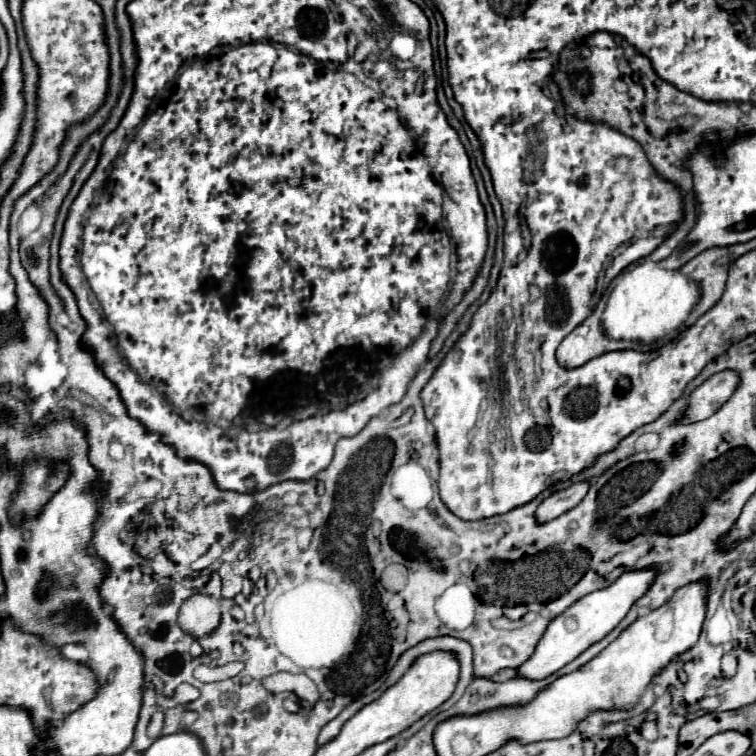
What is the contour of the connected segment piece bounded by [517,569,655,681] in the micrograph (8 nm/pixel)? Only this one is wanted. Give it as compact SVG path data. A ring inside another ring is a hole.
M641 569L641 571L627 571L623 573L615 583L601 591L593 591L585 595L581 601L573 603L565 613L561 613L557 619L553 619L537 643L535 653L517 669L517 675L523 679L531 681L541 681L561 667L565 667L569 661L573 661L579 653L583 653L589 645L601 641L609 631L615 629L615 625L627 615L631 609L633 601L637 601L653 583L655 573L651 569Z

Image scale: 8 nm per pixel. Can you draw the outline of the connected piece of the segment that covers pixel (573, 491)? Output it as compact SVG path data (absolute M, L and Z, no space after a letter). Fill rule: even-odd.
M581 481L581 483L571 485L569 489L563 489L563 491L553 493L549 499L545 499L545 501L537 507L537 511L535 511L535 521L541 525L541 523L547 523L547 521L563 515L565 511L573 509L573 507L585 497L587 491L589 491L589 483L587 483L587 481Z

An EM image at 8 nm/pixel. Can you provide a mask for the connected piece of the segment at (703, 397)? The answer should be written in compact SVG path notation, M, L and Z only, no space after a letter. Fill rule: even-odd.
M731 369L709 377L703 385L699 385L691 393L691 401L685 411L683 421L693 423L693 421L703 421L703 419L711 417L733 395L739 381L741 381L739 375Z

